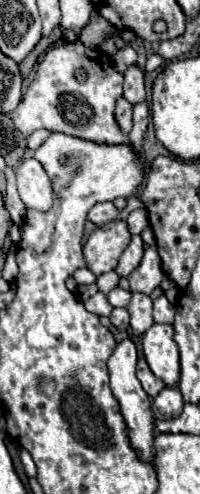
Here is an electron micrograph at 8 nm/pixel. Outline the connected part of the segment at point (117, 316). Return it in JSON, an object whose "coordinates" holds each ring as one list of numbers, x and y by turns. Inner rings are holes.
{"coordinates":[[115,308,115,310,111,312,109,320,111,320,111,324,113,324,115,328,119,328,119,330,123,330,123,332,129,330,129,312,127,312,125,308]]}

